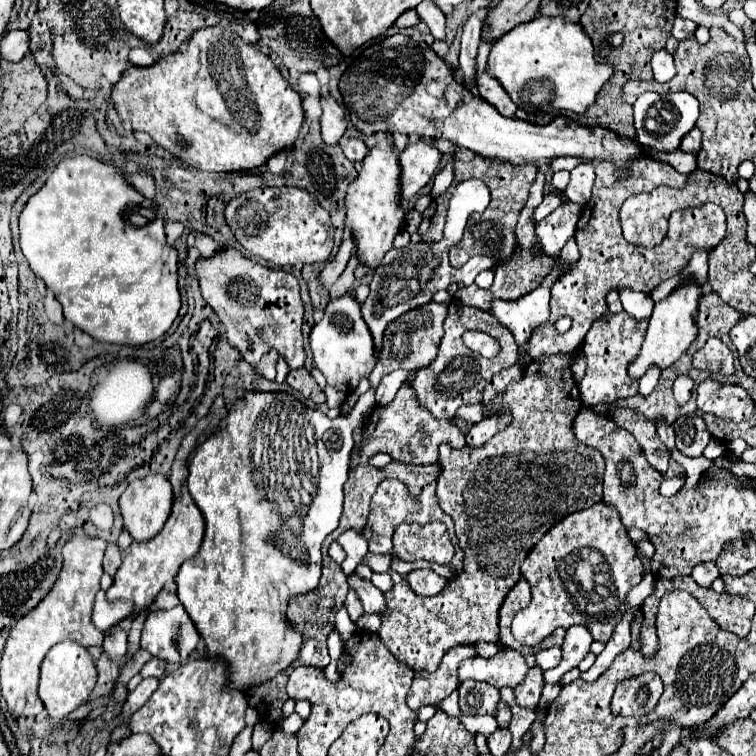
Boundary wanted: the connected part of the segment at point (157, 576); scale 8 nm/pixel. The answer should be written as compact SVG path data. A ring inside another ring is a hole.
M182 487L182 497L174 501L172 515L164 525L164 529L160 531L160 535L156 535L156 539L148 543L130 545L130 551L124 555L120 569L114 575L112 587L106 591L108 601L118 601L118 599L132 601L134 603L132 617L146 611L154 603L154 597L162 591L166 581L172 581L176 577L180 565L198 553L202 539L204 539L204 517L196 507L194 499L190 497L188 489Z

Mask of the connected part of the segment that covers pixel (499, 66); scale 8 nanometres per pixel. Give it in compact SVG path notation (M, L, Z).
M534 17L528 23L516 25L494 43L486 69L526 113L550 113L562 109L584 113L614 73L612 63L596 61L594 43L584 33L584 27L560 17Z

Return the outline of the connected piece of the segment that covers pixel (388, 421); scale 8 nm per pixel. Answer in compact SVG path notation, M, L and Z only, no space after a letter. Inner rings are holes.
M404 383L394 401L382 407L374 407L370 417L362 425L362 443L358 447L362 461L368 461L376 453L388 453L394 461L406 465L430 465L438 461L438 447L448 443L452 447L464 447L466 437L452 421L438 421L432 413L416 403L410 383Z

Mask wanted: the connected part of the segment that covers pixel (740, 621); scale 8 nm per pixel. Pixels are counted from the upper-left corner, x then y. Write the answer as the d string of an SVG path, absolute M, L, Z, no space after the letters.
M702 587L702 607L708 609L710 617L720 625L720 629L726 629L738 637L744 637L750 631L750 621L754 615L752 601Z

